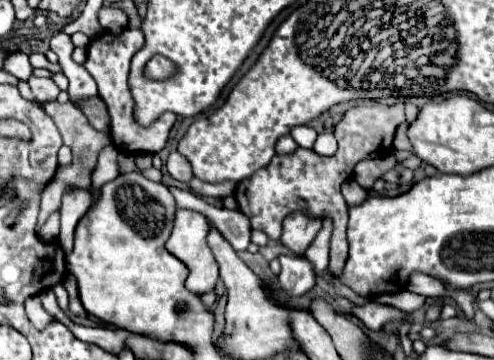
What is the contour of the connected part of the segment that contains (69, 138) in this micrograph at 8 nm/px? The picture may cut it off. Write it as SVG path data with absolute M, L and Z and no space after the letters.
M47 102L47 104L41 104L41 108L53 118L53 122L57 124L57 128L59 128L59 132L61 132L61 136L63 136L63 142L73 150L73 162L67 164L67 166L59 166L55 178L45 186L43 196L41 196L39 222L37 222L35 232L39 232L41 226L45 224L45 220L47 220L53 212L59 210L59 206L61 206L61 194L63 194L63 190L65 190L67 186L77 186L77 188L89 188L89 186L91 186L91 172L93 172L95 166L97 166L97 156L99 156L99 152L101 152L107 144L111 144L111 136L105 134L105 132L95 130L95 128L87 122L87 118L83 116L83 112L81 112L79 108L75 108L71 102L67 102L67 104Z

